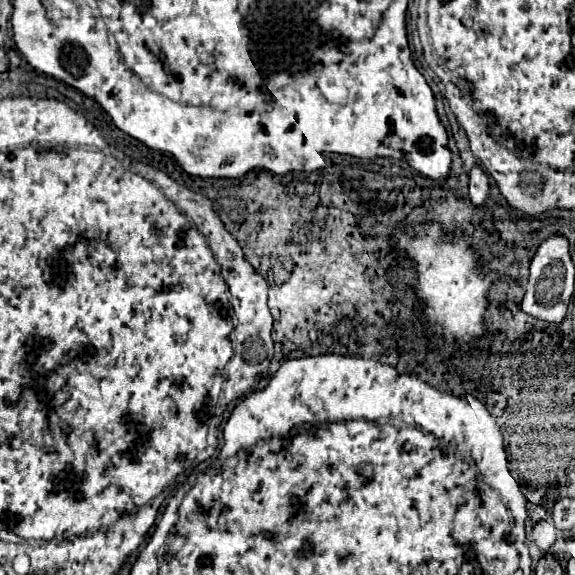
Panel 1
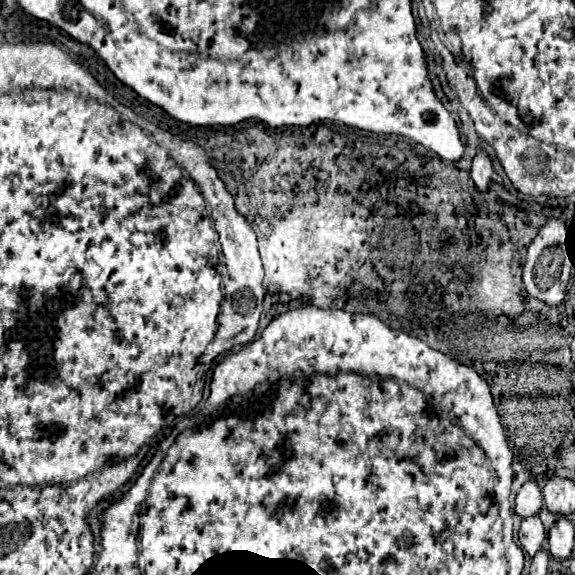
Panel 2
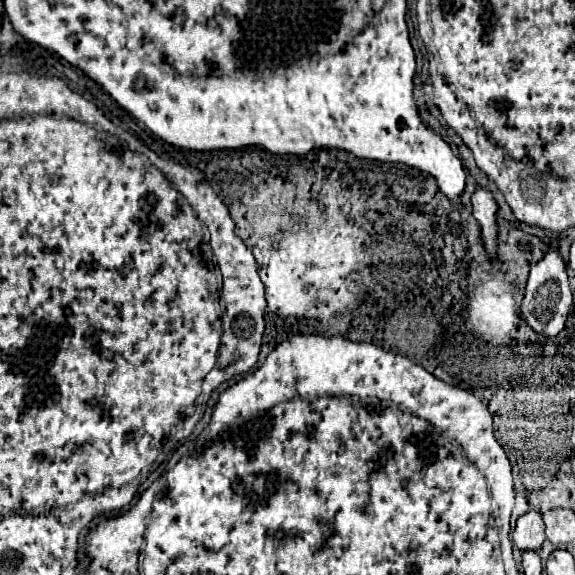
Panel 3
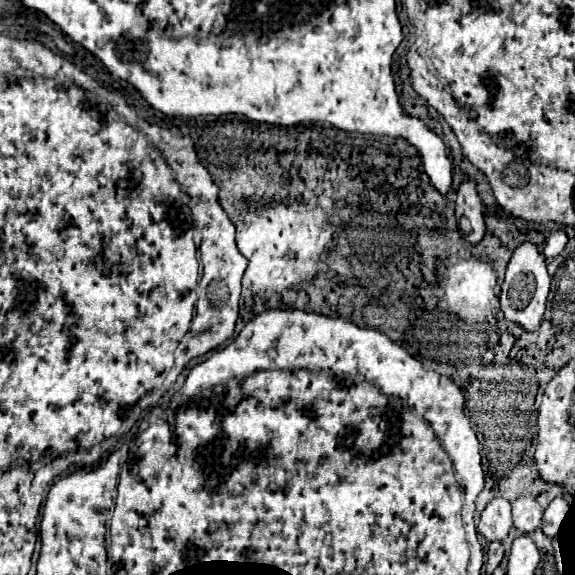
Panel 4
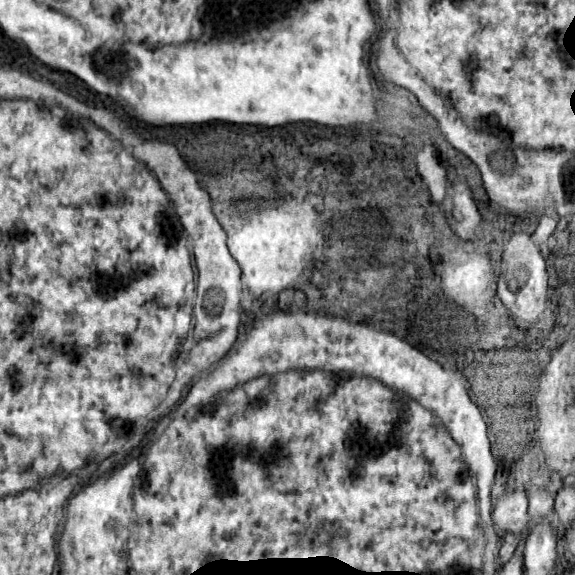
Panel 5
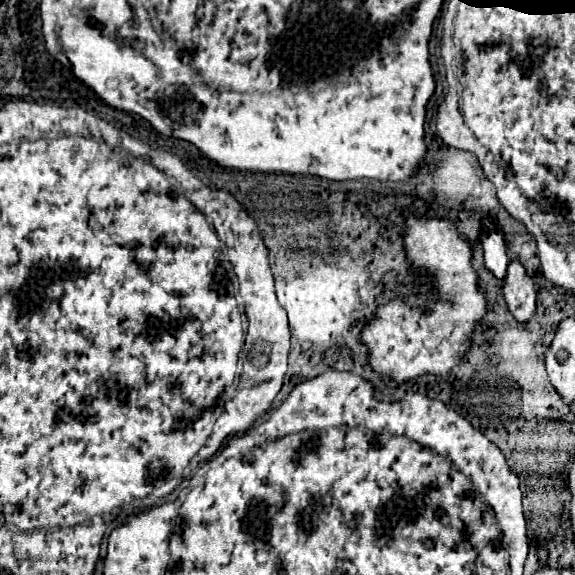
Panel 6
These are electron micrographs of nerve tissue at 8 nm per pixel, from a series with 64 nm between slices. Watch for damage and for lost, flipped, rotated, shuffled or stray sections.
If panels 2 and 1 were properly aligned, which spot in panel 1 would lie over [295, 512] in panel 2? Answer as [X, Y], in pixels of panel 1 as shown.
[313, 561]

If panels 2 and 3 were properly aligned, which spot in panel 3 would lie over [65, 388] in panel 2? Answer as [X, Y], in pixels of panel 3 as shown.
[65, 412]

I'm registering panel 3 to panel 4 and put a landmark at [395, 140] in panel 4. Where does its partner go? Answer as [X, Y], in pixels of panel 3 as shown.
[411, 165]

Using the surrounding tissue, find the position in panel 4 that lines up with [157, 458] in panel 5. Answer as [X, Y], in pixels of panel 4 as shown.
[147, 446]

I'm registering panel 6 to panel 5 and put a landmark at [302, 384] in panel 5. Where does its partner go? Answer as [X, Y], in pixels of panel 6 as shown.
[342, 440]

